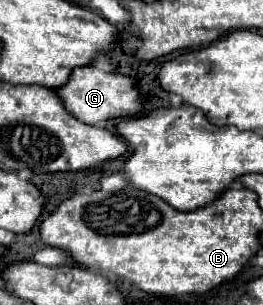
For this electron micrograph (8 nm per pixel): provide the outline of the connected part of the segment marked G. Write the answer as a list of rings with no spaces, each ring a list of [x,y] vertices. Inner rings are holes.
[[[94,65],[76,67],[70,73],[68,83],[58,87],[58,91],[54,91],[54,93],[58,93],[64,107],[74,117],[78,117],[82,123],[88,123],[88,125],[96,125],[98,121],[106,121],[106,119],[114,119],[114,117],[136,115],[140,111],[140,95],[136,91],[134,83],[126,75],[104,73],[104,71],[96,69]]]

